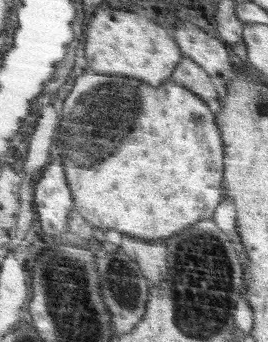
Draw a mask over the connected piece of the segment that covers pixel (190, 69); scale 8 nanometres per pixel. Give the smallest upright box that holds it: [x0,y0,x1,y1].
[170,57,215,102]

